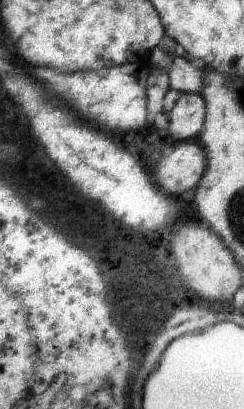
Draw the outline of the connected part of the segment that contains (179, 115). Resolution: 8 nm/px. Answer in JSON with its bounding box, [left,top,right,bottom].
[169,92,206,142]

